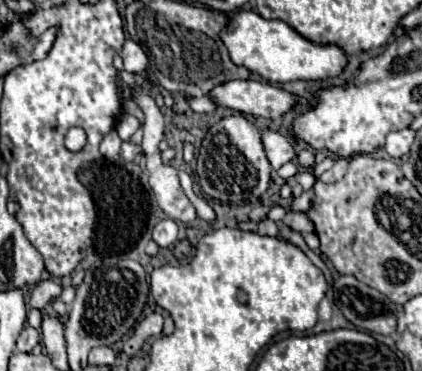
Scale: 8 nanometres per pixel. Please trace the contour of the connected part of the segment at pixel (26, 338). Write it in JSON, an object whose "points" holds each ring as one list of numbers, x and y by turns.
{"points":[[28,325,28,327,22,329,20,337,16,339,16,351,26,351,26,353,30,353,38,343,40,343,40,335,38,335,38,331,36,331,34,327]]}

